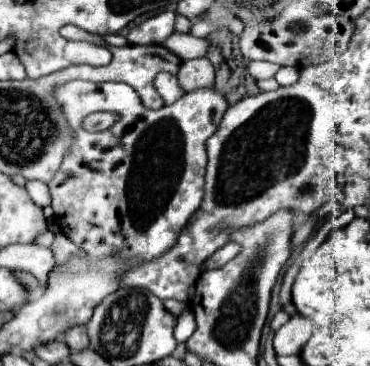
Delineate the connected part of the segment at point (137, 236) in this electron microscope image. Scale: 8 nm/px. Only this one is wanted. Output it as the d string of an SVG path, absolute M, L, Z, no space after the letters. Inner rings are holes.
M70 81L66 85L60 85L56 89L56 101L62 105L62 111L68 119L68 125L74 129L76 133L76 143L72 147L72 151L66 155L60 171L54 175L54 179L50 181L50 195L52 195L52 209L54 209L54 219L56 223L60 225L60 231L72 241L76 243L80 249L84 249L90 257L100 257L100 255L120 255L124 259L130 259L130 257L142 257L142 261L146 263L148 259L154 259L156 255L162 255L164 251L168 251L168 247L172 247L172 243L176 241L176 235L178 231L182 231L182 227L188 223L190 215L200 207L200 199L204 197L204 171L206 171L206 139L218 129L220 121L222 121L222 115L226 111L226 103L224 103L224 97L214 89L204 89L204 91L192 91L192 93L186 93L182 95L174 105L168 105L168 107L162 107L158 111L152 111L152 109L146 109L140 101L140 97L136 95L136 91L132 91L130 85L126 83L90 83L90 81ZM94 111L110 111L114 113L118 119L116 123L106 129L106 131L86 131L82 129L82 121L88 113L94 113Z

